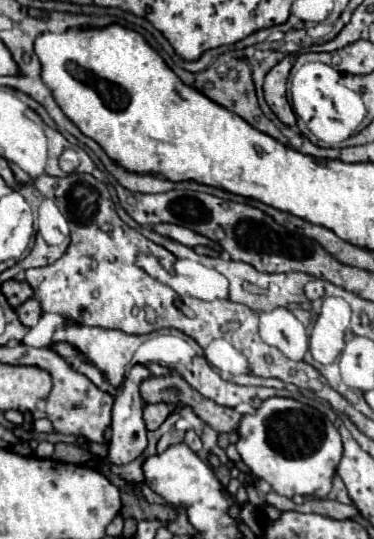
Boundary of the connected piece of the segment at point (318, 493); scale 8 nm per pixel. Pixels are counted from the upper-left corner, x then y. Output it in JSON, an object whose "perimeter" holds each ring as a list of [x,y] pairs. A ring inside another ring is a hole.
{"perimeter":[[[269,398],[257,408],[255,414],[243,416],[237,432],[239,432],[237,450],[243,462],[251,468],[255,476],[269,482],[277,494],[287,498],[293,498],[295,494],[327,498],[327,494],[331,492],[331,480],[343,456],[343,442],[337,428],[325,414],[291,398]]]}

